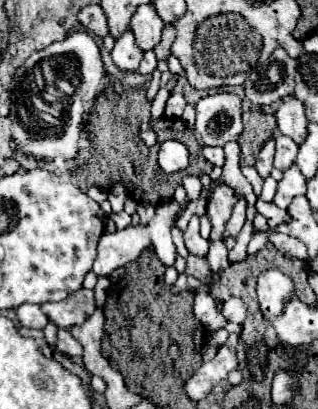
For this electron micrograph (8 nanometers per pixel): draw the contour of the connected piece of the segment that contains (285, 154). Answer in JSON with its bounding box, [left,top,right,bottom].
[275,134,297,170]

